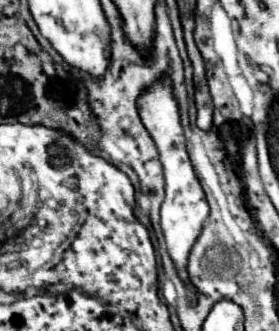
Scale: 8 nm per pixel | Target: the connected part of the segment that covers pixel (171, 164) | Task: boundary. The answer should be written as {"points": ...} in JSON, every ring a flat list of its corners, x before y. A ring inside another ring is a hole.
{"points":[[163,80,163,82,157,82,153,88,149,88,139,98,139,112,141,112,141,120,143,120,145,128,149,130,149,134,153,136,153,140,157,144,157,150,161,154,163,172,165,172,165,200,161,204,161,228,165,234,167,250,177,268,179,278,187,286,189,300,195,300,197,290,191,284,189,274,187,274,187,258,189,258,189,252,191,252,197,236,201,234,203,222,209,216,209,204,205,200,205,192,193,172,193,166,191,166,191,160,189,160,189,154,185,148,185,136,183,136,183,128,181,128,181,120,179,120,179,106,173,96,171,82]]}

